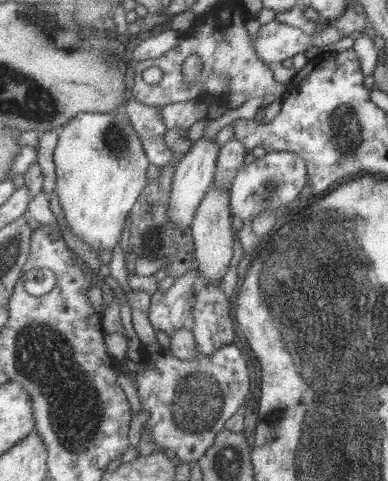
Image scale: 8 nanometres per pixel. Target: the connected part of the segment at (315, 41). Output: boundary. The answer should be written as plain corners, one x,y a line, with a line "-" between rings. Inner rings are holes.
276,19
263,24
255,38
250,38
250,44
267,66
282,63
287,58
304,54
309,48
322,49
328,45
334,46
339,40
339,28
330,23
318,35
307,36
299,28
288,26

